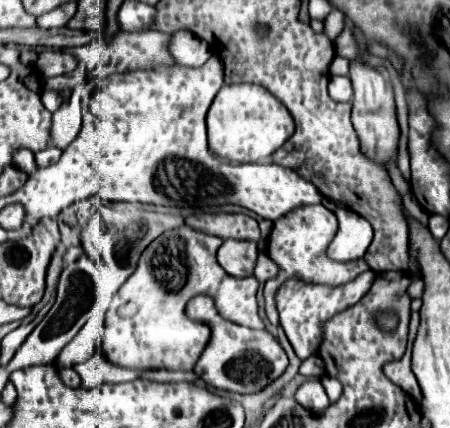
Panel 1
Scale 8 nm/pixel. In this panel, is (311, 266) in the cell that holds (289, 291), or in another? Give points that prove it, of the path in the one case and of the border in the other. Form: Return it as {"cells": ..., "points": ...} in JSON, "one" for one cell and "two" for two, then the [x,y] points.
{"cells":"two","points":[[279,317],[275,295],[279,287],[286,280],[291,279],[291,277],[297,277],[297,279],[314,284],[331,286]]}

